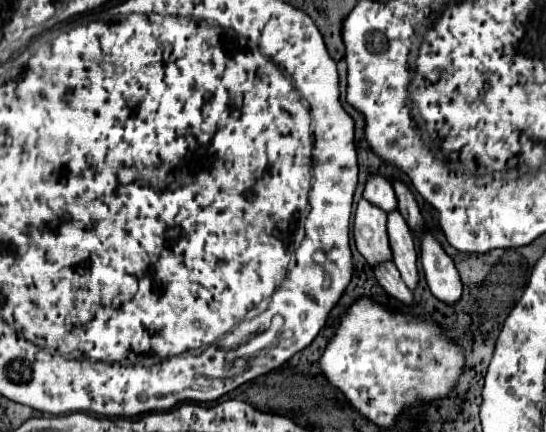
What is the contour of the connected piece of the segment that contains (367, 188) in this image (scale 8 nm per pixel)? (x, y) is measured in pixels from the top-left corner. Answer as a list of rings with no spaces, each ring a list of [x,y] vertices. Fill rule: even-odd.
[[[370,174],[366,178],[366,184],[364,184],[364,198],[370,200],[372,204],[380,206],[382,210],[390,212],[394,210],[396,204],[396,194],[394,194],[394,188],[392,188],[392,182],[380,174]]]

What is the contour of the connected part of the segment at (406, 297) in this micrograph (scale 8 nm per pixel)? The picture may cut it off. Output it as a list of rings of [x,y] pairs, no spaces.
[[[386,260],[386,262],[380,262],[376,264],[374,268],[374,276],[378,278],[380,286],[394,298],[398,298],[400,302],[404,304],[412,304],[412,292],[408,290],[408,286],[402,282],[402,276],[398,274],[398,268],[394,266],[392,260]]]

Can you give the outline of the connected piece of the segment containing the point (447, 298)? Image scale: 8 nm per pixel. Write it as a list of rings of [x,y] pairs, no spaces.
[[[428,228],[422,232],[420,250],[422,250],[420,262],[432,294],[446,304],[458,302],[462,296],[460,274],[454,266],[454,260],[444,252],[440,242],[434,238],[434,234]]]

